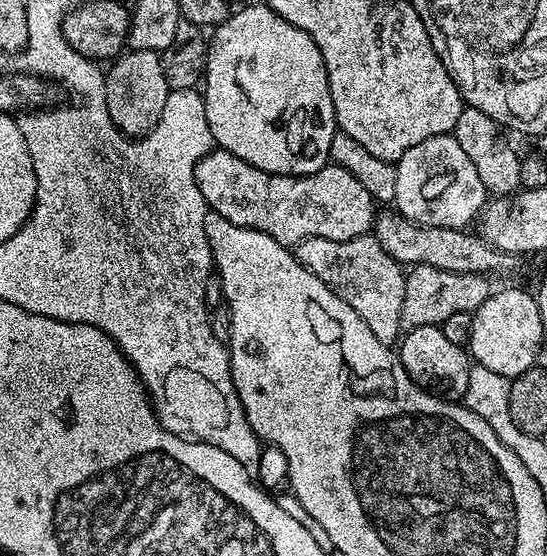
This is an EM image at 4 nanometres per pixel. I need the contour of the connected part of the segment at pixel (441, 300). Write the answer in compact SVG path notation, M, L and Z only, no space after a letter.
M415 264L406 274L404 307L401 310L403 330L423 328L424 325L441 326L449 316L460 312L471 312L479 308L492 293L492 286L483 275L454 274L435 266Z

